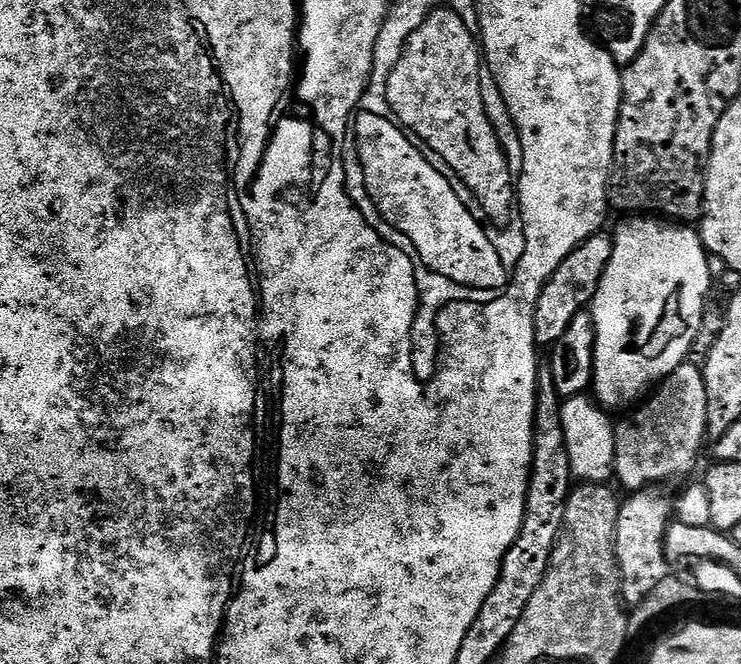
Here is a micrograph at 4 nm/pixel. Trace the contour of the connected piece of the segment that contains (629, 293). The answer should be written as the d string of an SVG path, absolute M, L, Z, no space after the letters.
M644 214L621 220L624 221L617 226L616 232L611 233L614 254L610 254L610 262L590 305L596 327L591 391L608 410L643 401L661 380L689 359L692 343L702 326L708 287L713 281L708 265L709 253L695 227L681 226L664 218L649 218Z

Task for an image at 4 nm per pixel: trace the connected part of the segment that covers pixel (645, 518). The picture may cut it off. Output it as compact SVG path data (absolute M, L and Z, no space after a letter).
M656 486L631 493L620 505L616 523L616 557L620 563L620 595L628 606L640 604L658 586L669 579L670 557L665 551L664 536L674 520L674 500Z

